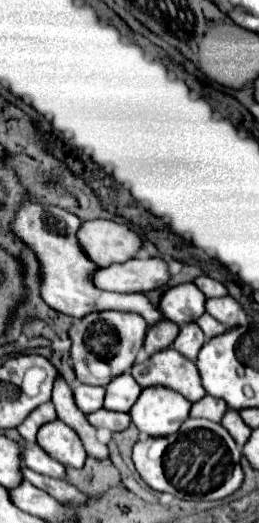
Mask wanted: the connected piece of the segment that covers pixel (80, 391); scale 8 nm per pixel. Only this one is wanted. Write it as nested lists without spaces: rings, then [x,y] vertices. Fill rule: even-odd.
[[[78,384],[74,388],[74,400],[76,400],[76,406],[84,414],[92,414],[92,412],[96,412],[96,410],[102,408],[104,388],[100,388],[100,386],[88,386],[88,384]]]

